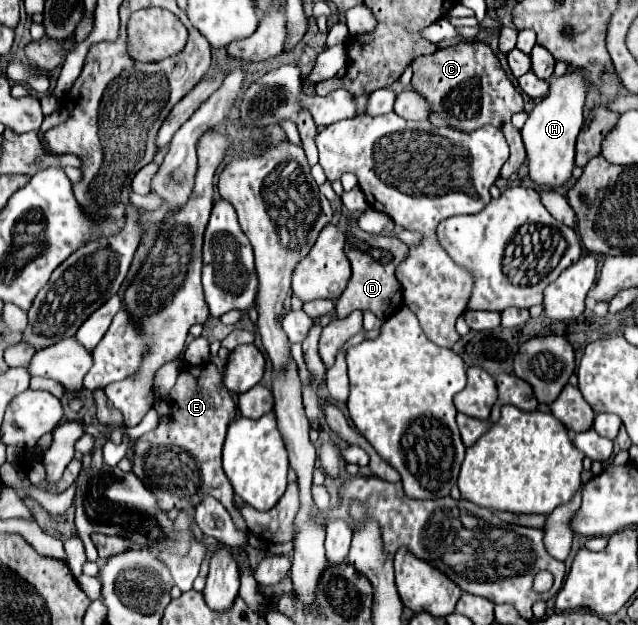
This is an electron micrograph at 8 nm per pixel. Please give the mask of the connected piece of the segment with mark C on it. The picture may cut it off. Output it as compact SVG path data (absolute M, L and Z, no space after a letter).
M459 43L435 51L433 55L417 57L413 63L411 87L431 103L429 121L437 127L453 127L459 131L475 131L483 125L493 125L503 131L511 147L511 157L505 161L501 177L507 179L525 161L525 147L521 133L511 125L511 115L523 111L523 97L507 79L499 59L487 43Z

